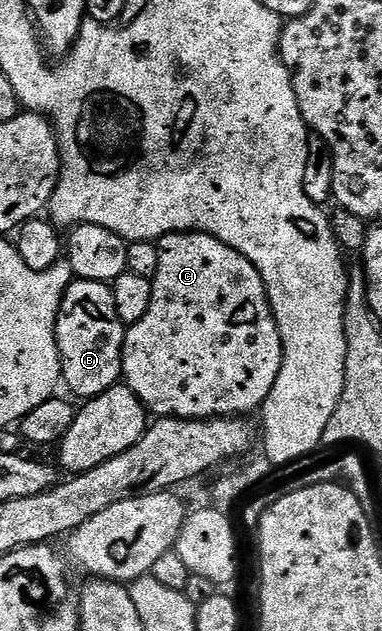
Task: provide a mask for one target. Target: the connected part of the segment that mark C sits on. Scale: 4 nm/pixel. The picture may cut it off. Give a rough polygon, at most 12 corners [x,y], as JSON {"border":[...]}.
{"border":[[160,238],[122,381],[159,418],[258,411],[283,345],[257,268]]}

